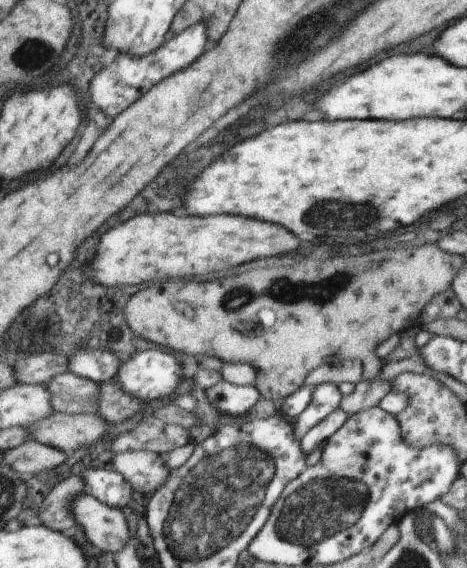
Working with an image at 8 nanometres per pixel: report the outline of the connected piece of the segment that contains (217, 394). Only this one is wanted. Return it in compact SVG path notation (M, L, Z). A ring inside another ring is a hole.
M226 381L212 385L205 394L224 414L241 416L258 402L261 394L254 386L235 385Z

